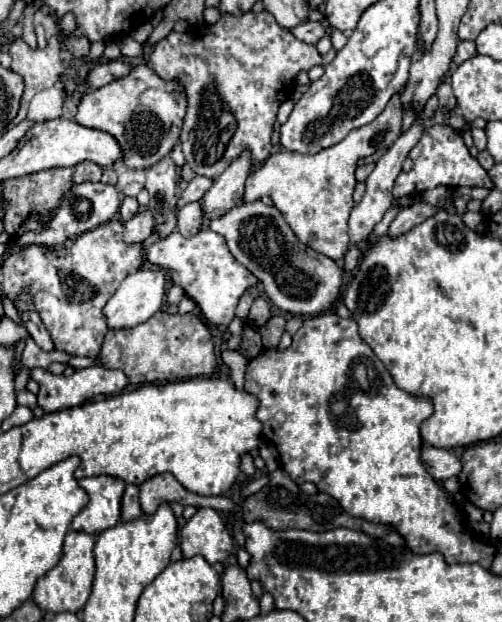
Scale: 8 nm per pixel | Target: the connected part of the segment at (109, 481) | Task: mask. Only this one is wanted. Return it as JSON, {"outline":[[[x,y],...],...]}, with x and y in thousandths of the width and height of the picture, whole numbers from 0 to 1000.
{"outline":[[[187,765],[155,772],[159,785],[175,794],[175,810],[143,836],[143,852],[195,862],[199,855],[231,846],[239,839],[243,794],[251,778],[223,765]]]}

